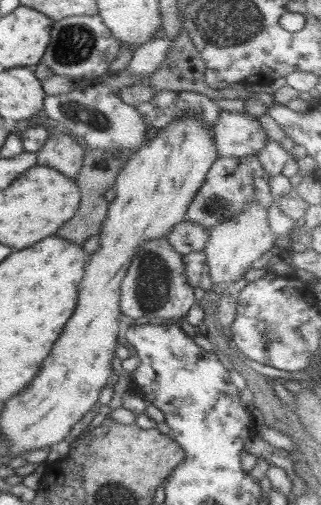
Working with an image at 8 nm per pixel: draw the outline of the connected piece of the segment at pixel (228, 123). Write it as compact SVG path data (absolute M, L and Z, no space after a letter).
M221 110L217 123L212 126L212 132L215 145L218 147L218 159L256 155L260 149L266 146L268 140L258 117L249 112Z

